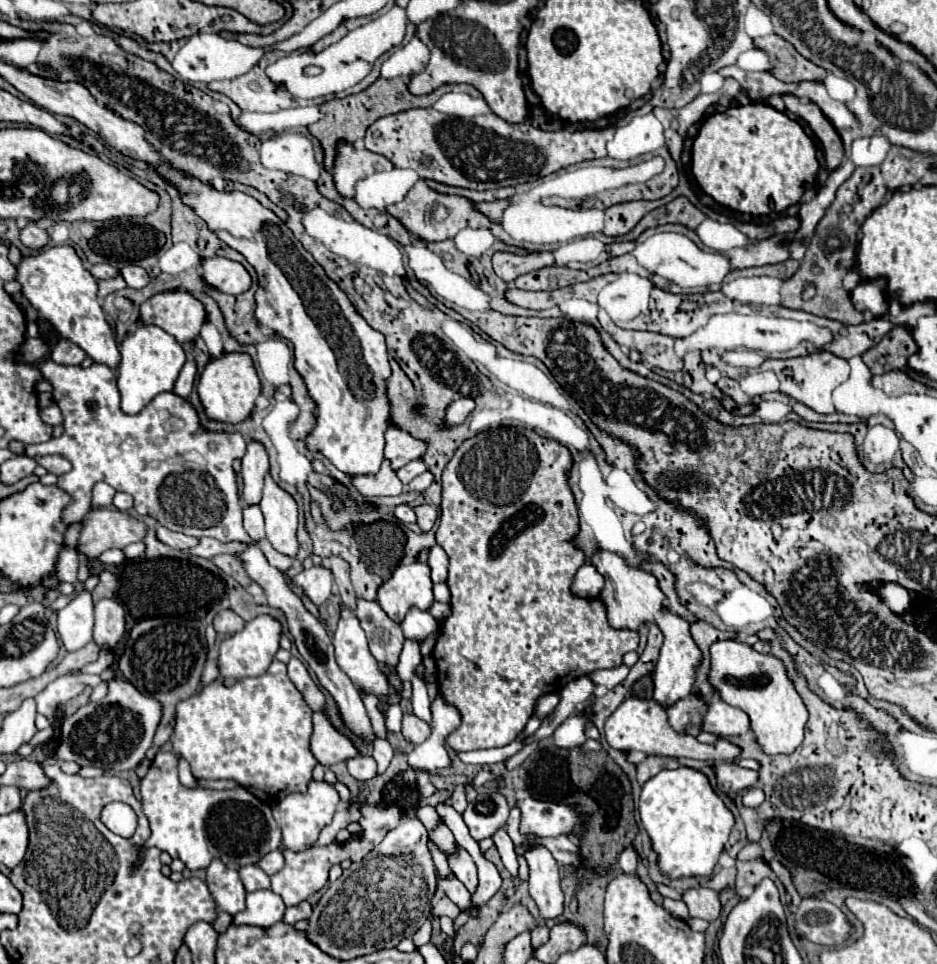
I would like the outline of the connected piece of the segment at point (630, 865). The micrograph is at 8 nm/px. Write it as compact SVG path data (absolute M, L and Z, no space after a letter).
M628 846L624 848L624 852L618 856L618 868L622 872L628 872L628 874L636 874L636 848L634 846Z

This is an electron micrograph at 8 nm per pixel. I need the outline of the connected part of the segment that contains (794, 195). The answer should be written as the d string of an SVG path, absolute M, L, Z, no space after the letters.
M752 102L712 114L692 146L692 172L706 194L736 212L764 216L784 212L816 182L816 146L804 128L770 104Z

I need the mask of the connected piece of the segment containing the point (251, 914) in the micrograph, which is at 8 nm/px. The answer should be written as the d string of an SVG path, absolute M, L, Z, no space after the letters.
M256 890L246 896L246 910L238 912L232 918L232 924L252 924L270 928L272 924L280 922L284 916L284 902L272 890Z

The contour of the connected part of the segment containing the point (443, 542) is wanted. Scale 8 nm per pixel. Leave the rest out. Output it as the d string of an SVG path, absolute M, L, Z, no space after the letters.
M494 428L480 432L478 436L462 442L462 446L456 450L454 458L446 464L444 474L442 474L442 514L440 514L440 526L436 530L436 544L444 548L444 552L450 558L450 568L448 568L448 588L452 594L450 600L450 616L444 618L436 646L432 650L432 656L436 660L438 668L438 690L442 698L456 706L462 722L460 726L448 736L448 746L454 750L480 750L480 748L498 748L508 742L512 742L522 728L526 726L528 718L534 714L534 704L536 698L546 694L546 692L558 692L562 686L572 682L574 678L580 678L584 674L590 674L600 668L616 668L622 664L622 656L630 650L638 648L638 632L632 630L616 630L608 624L606 618L606 606L602 598L580 598L572 592L572 582L582 564L586 564L584 552L576 546L576 534L580 530L580 520L578 520L578 510L576 510L576 500L574 494L568 486L568 474L572 470L572 454L566 446L562 446L556 440L544 438L536 434L534 430L528 428Z

